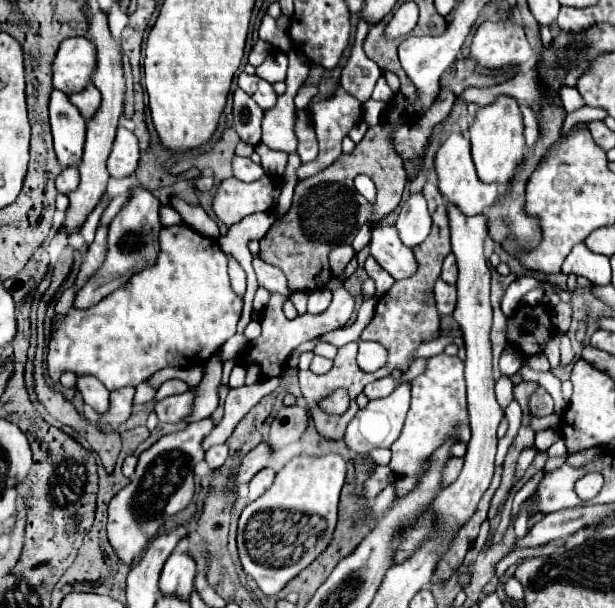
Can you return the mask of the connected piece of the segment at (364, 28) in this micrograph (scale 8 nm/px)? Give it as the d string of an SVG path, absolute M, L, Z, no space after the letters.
M360 19L350 58L348 58L348 62L346 62L344 70L342 70L342 78L340 78L342 88L346 92L350 92L354 98L358 98L360 102L370 100L374 84L382 76L380 68L362 50L362 44L366 40L368 30L370 30L370 26Z

